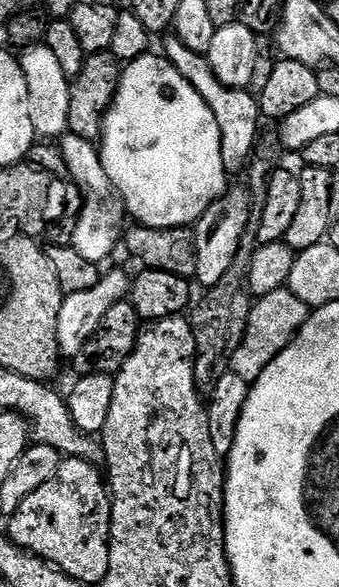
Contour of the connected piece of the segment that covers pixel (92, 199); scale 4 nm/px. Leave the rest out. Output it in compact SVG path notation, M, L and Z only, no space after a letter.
M69 133L59 140L58 146L60 155L64 158L69 173L72 174L71 182L86 196L86 202L78 211L80 220L75 220L74 230L70 236L71 246L76 247L78 253L86 257L86 261L103 264L104 259L112 259L112 251L122 241L124 219L126 220L124 201L116 194L116 186L110 181L100 160L99 146L93 140Z

